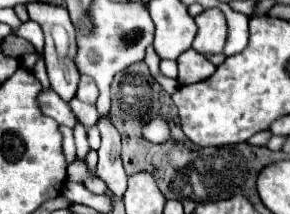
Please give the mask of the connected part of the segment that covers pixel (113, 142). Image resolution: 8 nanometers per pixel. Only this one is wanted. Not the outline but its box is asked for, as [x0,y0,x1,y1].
[96,114,126,196]

